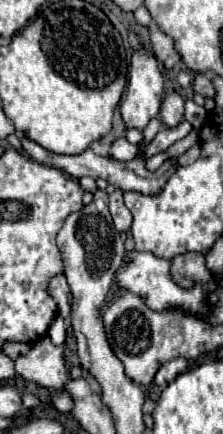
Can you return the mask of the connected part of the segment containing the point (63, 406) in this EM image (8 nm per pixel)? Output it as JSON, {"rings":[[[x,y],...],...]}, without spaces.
{"rings":[[[66,392],[54,394],[54,396],[52,396],[52,404],[54,404],[54,408],[56,408],[60,414],[68,414],[68,412],[72,410],[72,398],[70,398]]]}

